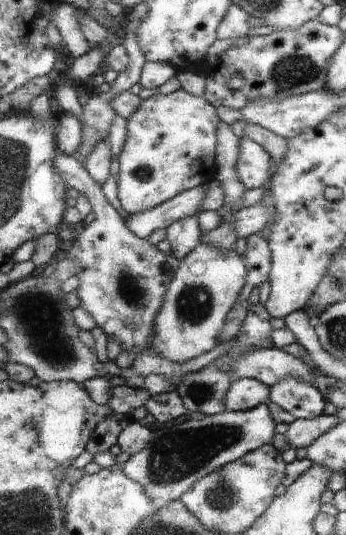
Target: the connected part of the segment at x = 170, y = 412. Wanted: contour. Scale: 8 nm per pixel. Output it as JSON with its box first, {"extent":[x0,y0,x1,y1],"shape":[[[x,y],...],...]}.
{"extent":[143,390,189,424],"shape":[[[177,390],[157,394],[156,396],[150,395],[143,406],[148,414],[162,424],[166,424],[170,420],[176,420],[176,418],[182,418],[184,414],[189,413]]]}

